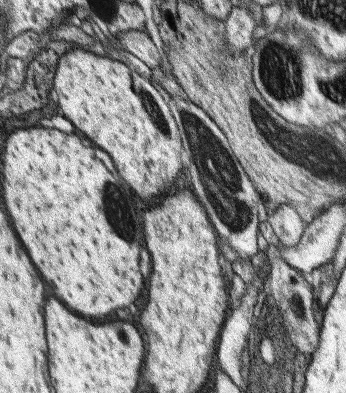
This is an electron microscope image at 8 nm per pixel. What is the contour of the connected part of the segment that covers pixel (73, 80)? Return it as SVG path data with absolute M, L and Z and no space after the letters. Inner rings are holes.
M82 48L64 53L58 61L60 67L54 87L58 91L58 103L64 117L112 155L124 181L130 183L130 187L134 187L134 191L144 199L170 189L172 183L179 187L180 171L185 167L183 141L174 141L166 133L158 108L149 96L143 92L140 97L134 91L132 69L120 60L98 56Z

